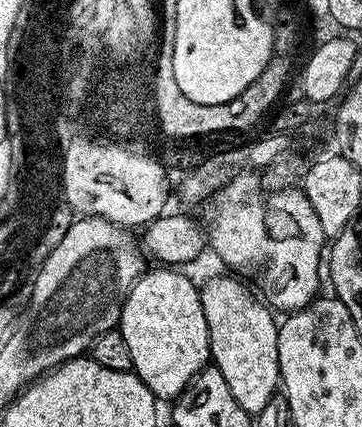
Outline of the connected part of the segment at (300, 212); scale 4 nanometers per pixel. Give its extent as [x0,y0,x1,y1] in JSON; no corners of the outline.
[204,173,328,312]

